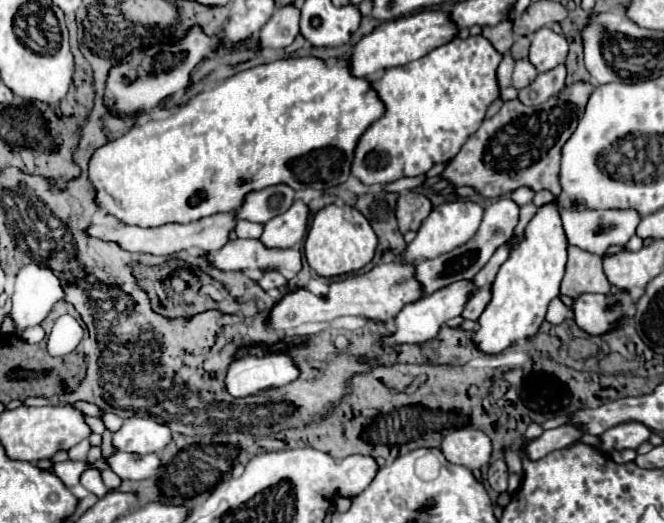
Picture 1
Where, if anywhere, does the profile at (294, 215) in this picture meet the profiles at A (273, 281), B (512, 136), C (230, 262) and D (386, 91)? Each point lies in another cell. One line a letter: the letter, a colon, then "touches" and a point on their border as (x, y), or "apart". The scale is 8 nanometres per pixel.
A: apart
B: apart
C: touches (277, 247)
D: apart

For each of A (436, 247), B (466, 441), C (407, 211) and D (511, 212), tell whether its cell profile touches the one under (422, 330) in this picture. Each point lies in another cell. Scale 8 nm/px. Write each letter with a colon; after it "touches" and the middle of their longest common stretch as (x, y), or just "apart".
A: apart
B: apart
C: apart
D: touches (447, 285)

